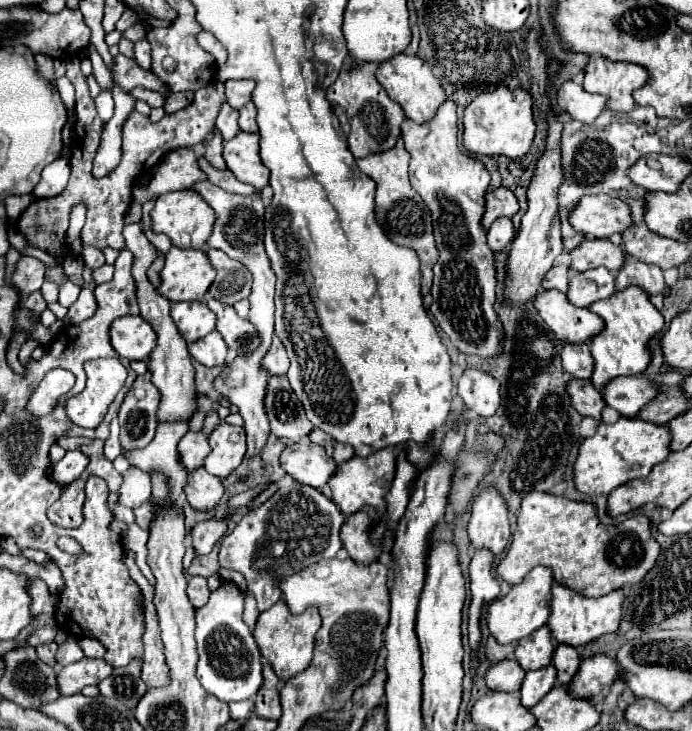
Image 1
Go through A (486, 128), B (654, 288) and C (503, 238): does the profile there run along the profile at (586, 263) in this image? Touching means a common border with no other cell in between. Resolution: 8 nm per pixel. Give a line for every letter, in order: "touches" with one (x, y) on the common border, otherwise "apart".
A: apart
B: touches (621, 267)
C: apart

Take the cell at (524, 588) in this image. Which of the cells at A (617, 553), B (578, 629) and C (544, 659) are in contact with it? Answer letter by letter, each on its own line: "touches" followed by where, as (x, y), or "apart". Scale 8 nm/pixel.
A: touches (532, 568)
B: touches (549, 603)
C: touches (532, 632)

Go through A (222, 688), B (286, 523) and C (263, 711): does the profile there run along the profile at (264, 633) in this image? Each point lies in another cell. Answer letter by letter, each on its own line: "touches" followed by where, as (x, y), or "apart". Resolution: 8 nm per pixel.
A: touches (256, 643)
B: touches (270, 606)
C: touches (277, 676)

